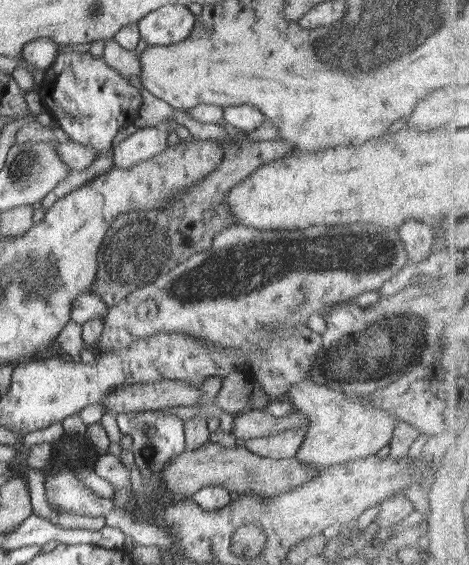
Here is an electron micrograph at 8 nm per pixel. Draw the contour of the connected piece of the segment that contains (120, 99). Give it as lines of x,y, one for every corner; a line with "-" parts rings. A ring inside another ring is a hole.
89,52
85,54
59,53
52,65
46,69
38,94
43,110
60,123
70,139
96,149
98,155
110,151
117,141
119,128
125,123
133,123
137,120
143,104
143,96
129,83
127,77
121,76
117,70
109,67
103,58
93,58

